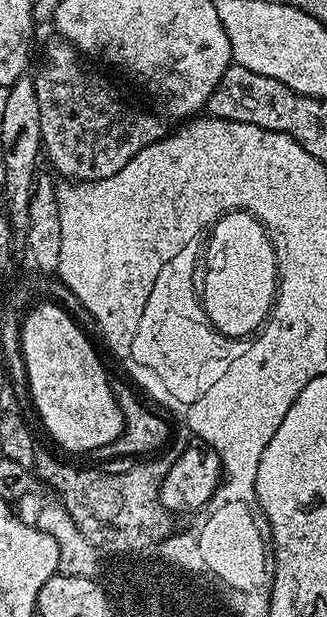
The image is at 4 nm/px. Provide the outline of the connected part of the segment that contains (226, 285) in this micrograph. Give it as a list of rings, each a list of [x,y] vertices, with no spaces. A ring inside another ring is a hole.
[[[243,215],[226,219],[216,233],[211,233],[207,243],[207,268],[201,273],[201,295],[203,312],[217,331],[230,339],[251,337],[264,326],[270,316],[274,264],[271,247],[265,243],[255,244],[261,239],[259,227]]]

